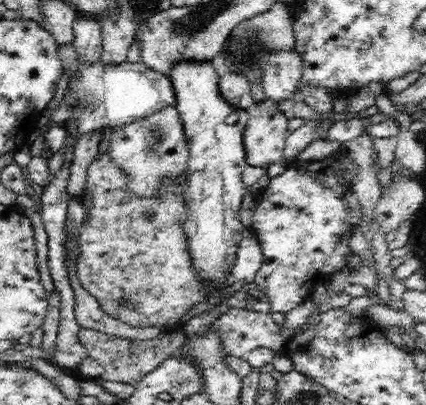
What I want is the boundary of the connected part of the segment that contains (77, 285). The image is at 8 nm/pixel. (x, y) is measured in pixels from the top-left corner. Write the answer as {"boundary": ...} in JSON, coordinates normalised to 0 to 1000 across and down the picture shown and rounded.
{"boundary":[[[167,689],[176,723],[176,778],[178,790],[192,810],[209,810],[258,827],[296,832],[310,840],[347,840],[369,832],[383,815],[394,815],[404,805],[350,807],[310,805],[308,800],[284,793],[270,780],[258,780],[242,768],[237,748],[221,726],[214,726],[192,701],[190,694]]]}

